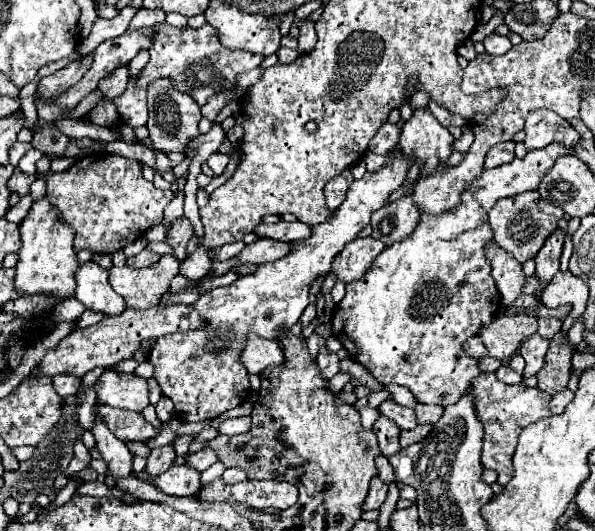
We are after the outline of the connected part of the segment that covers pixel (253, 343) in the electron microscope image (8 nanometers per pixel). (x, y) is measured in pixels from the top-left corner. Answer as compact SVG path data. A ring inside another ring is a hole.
M254 334L248 338L248 346L244 348L244 354L240 358L244 366L250 370L250 374L260 374L270 366L284 364L284 350L278 342L256 338Z

